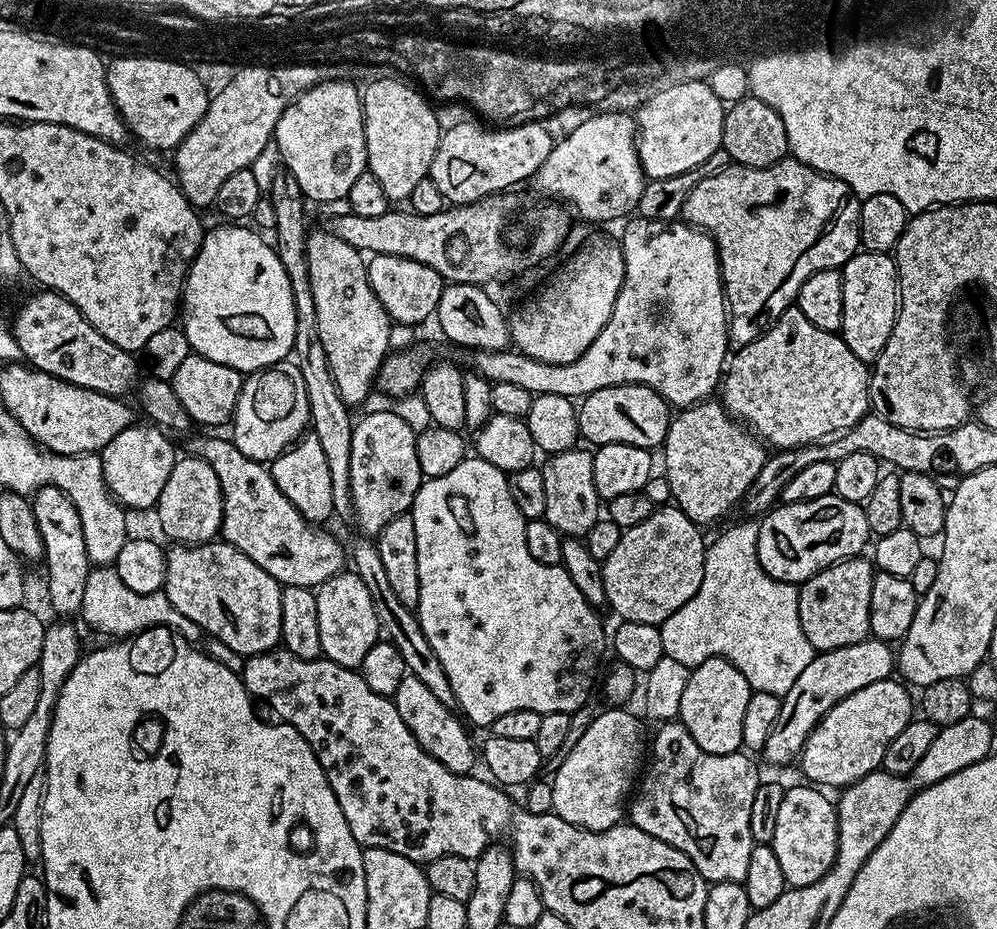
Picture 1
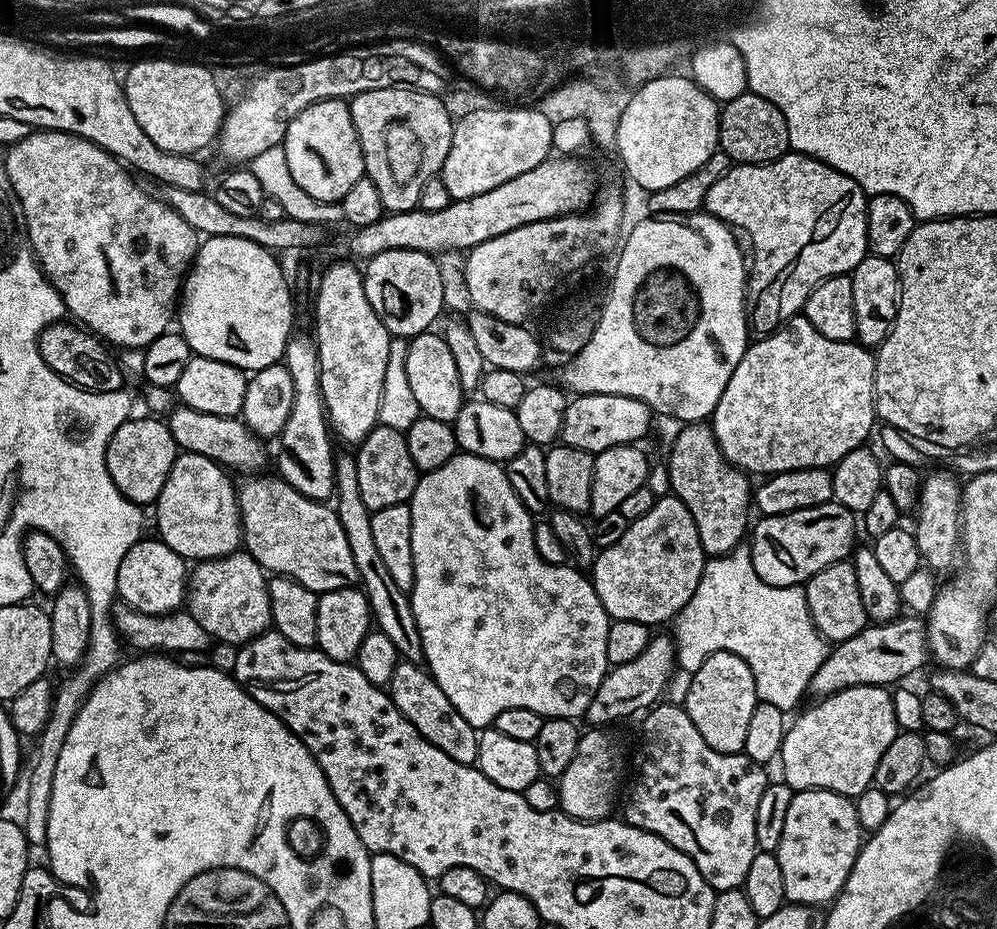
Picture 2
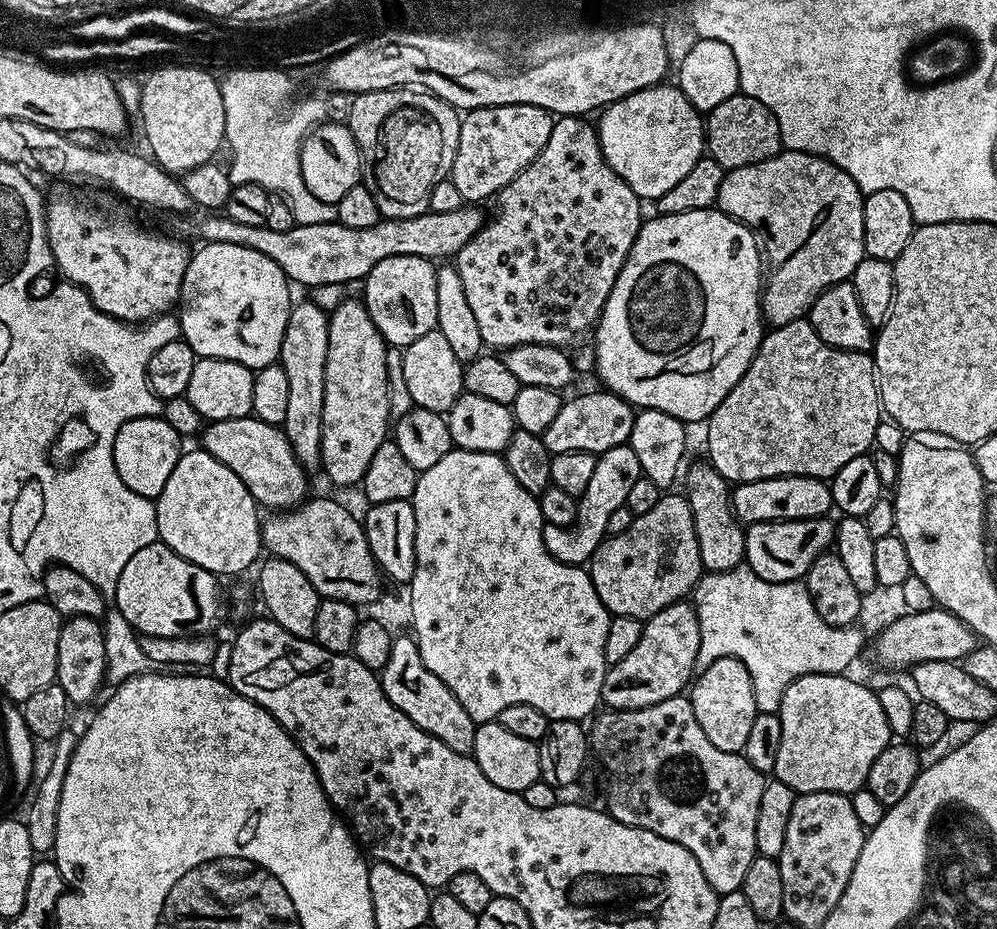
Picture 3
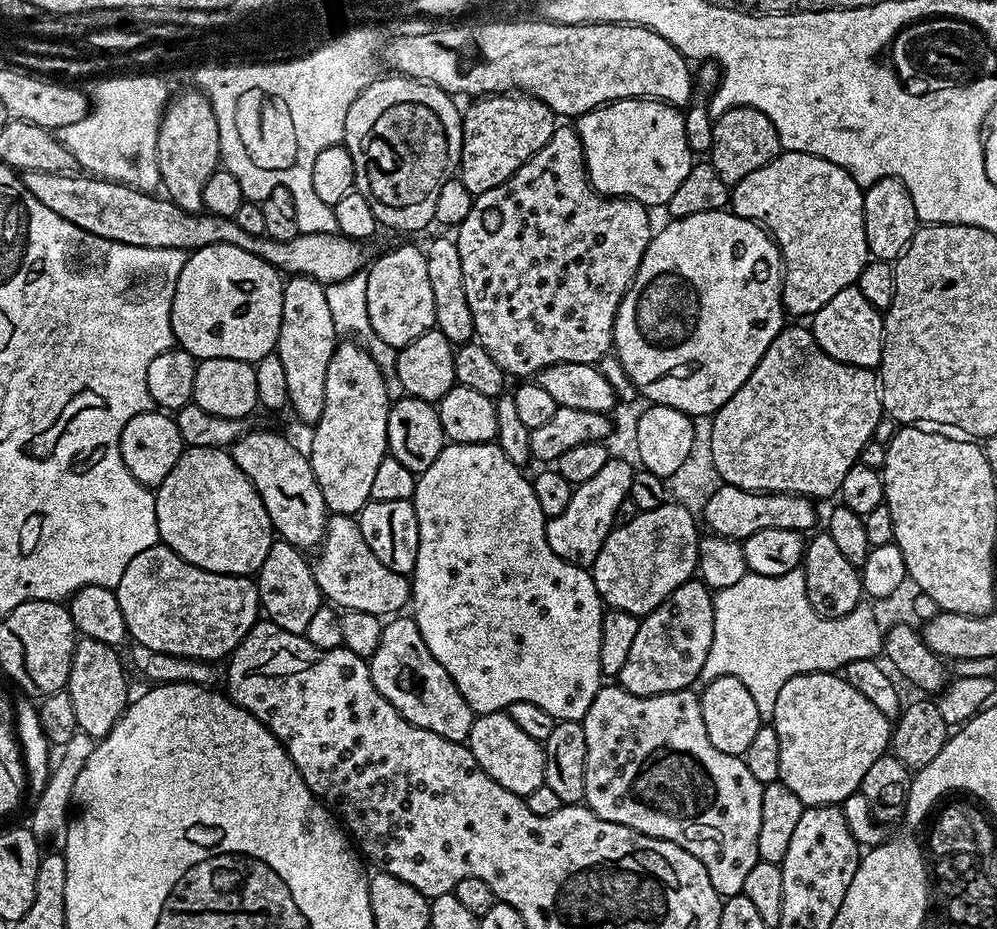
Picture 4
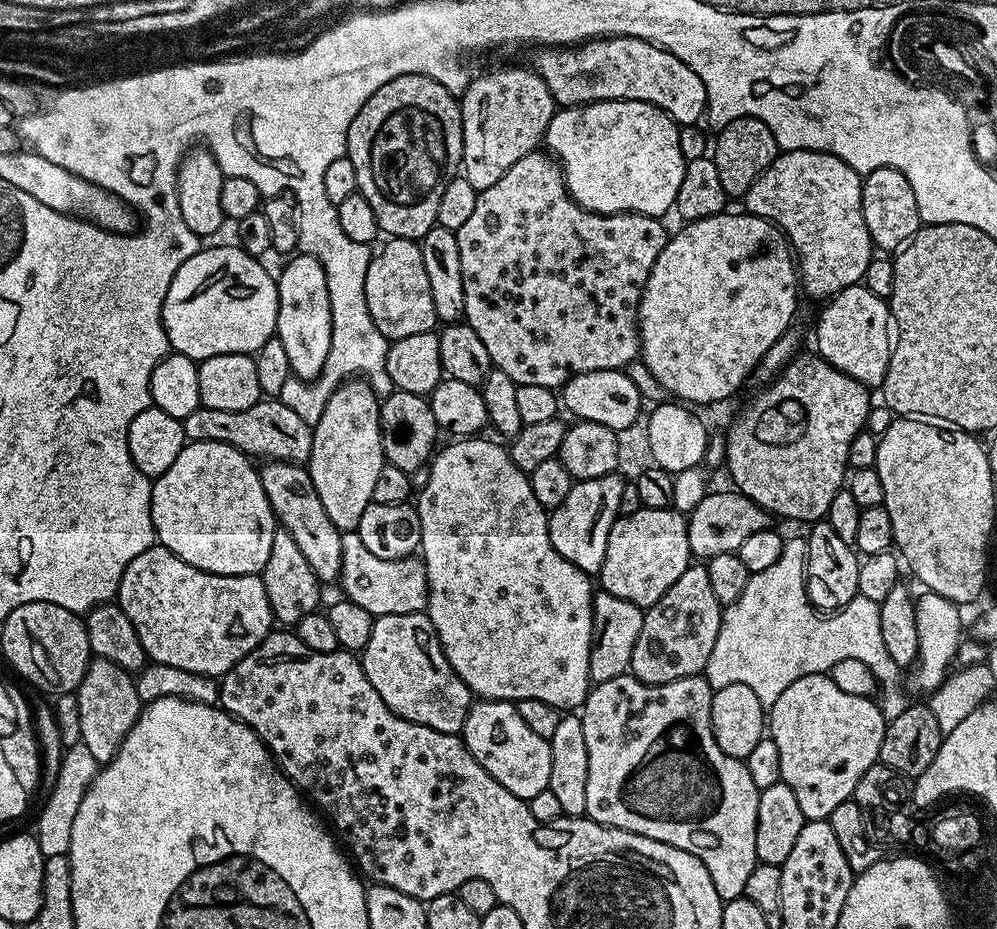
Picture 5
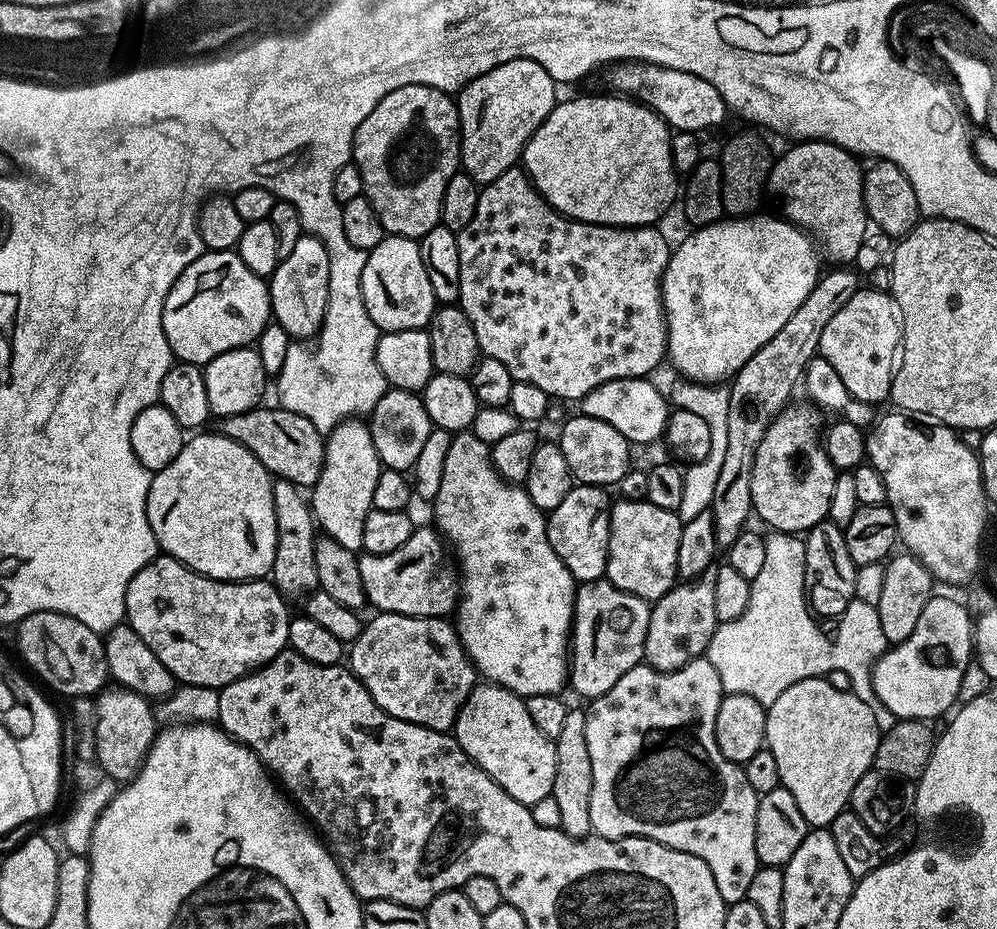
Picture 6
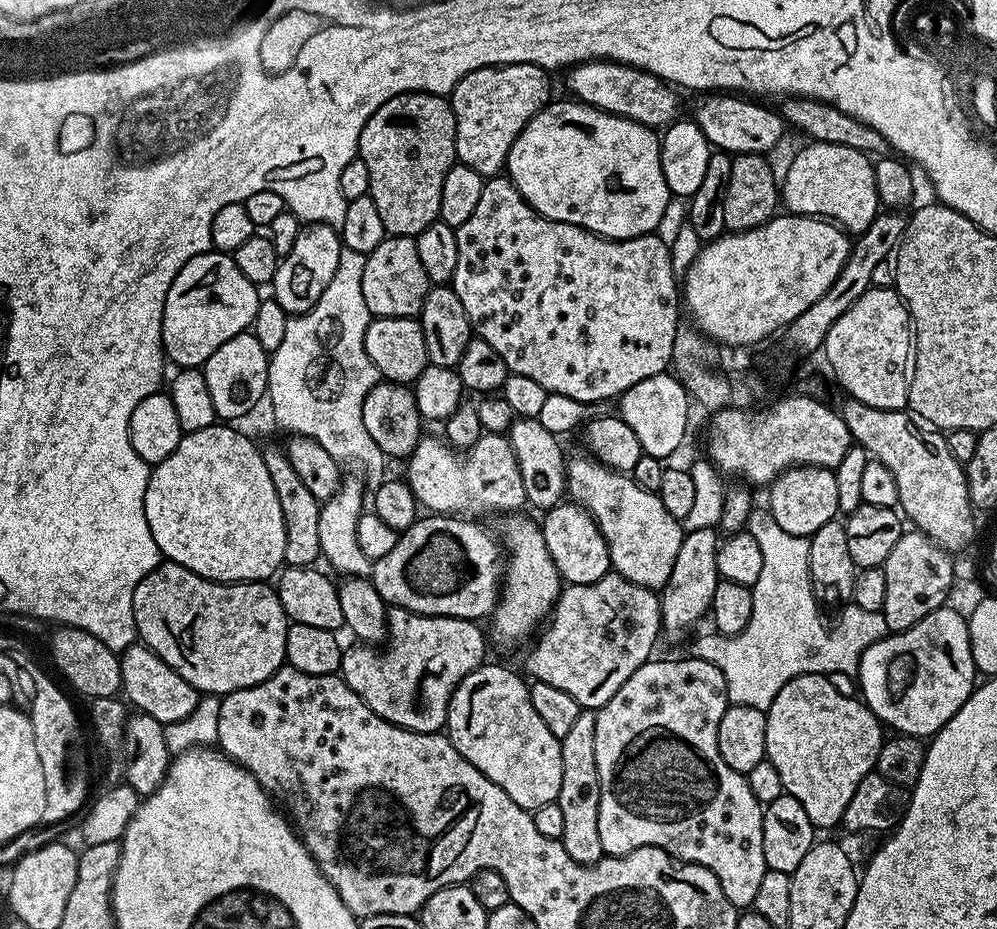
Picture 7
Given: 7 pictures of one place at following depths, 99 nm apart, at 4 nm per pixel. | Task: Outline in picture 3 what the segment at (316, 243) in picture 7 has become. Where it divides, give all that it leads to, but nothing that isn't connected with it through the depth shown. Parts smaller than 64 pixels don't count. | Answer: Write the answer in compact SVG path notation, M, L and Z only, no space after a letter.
M308 298L301 304L300 301L293 303L278 357L278 363L286 370L286 378L290 385L286 418L282 427L298 462L309 474L315 473L315 468L317 471L321 467L322 406L326 390L328 317L329 313L317 304L315 299Z

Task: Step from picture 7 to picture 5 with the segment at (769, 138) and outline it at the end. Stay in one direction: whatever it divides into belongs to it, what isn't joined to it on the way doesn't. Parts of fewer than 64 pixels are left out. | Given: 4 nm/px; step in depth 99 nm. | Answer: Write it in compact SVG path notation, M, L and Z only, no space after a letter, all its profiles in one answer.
M606 36L575 46L544 46L537 52L534 71L550 86L557 105L574 108L599 100L637 100L660 108L681 126L696 126L705 119L708 95L702 78L686 62L642 38Z

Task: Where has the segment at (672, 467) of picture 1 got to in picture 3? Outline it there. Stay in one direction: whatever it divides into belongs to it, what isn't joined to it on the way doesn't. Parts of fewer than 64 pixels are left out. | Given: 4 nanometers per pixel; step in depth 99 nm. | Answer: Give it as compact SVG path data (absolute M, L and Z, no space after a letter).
M696 462L691 466L693 468L688 472L688 492L686 491L686 499L690 510L694 514L694 530L698 534L698 550L702 558L704 572L725 572L726 570L739 568L745 563L744 533L746 528L745 525L736 519L736 515L732 512L732 494L729 481L724 480L722 474L718 474L718 470L707 462Z

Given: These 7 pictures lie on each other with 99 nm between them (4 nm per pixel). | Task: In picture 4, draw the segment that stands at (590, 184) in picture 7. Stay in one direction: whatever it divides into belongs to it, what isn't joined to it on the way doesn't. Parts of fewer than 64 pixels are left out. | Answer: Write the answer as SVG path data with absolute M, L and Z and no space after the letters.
M616 100L584 113L575 121L574 127L582 142L588 181L602 196L623 196L645 206L666 206L670 198L674 198L674 190L682 186L682 178L690 174L694 163L694 153L686 142L684 112L677 105L666 104L662 100Z

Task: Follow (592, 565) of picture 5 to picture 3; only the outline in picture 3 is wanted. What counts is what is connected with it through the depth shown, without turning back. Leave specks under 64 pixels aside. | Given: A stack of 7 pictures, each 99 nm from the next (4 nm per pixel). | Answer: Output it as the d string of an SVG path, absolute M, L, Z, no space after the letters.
M619 444L610 450L599 453L594 481L596 508L577 507L576 520L568 528L545 524L544 541L548 553L563 564L587 565L598 550L600 543L608 536L606 522L609 520L610 514L614 514L614 510L618 510L618 506L628 503L630 489L634 487L634 482L638 482L641 475L639 456L628 444Z

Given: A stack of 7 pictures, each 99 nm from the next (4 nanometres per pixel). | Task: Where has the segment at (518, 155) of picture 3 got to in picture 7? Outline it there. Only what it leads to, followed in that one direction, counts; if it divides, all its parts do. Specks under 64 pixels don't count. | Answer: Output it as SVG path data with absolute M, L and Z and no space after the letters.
M497 64L474 70L455 84L450 103L456 119L457 161L485 178L501 175L508 163L510 146L514 146L530 118L549 103L548 76L536 64Z

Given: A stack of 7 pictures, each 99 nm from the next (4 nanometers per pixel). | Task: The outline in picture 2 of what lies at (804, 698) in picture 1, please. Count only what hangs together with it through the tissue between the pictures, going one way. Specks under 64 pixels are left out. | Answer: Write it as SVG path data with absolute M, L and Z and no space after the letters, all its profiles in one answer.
M904 614L895 620L887 620L885 624L872 622L854 634L854 638L846 638L829 651L822 666L818 666L814 678L810 678L808 692L814 694L813 697L823 698L854 686L896 686L907 681L904 679L911 672L918 671L929 656L928 629L919 615Z

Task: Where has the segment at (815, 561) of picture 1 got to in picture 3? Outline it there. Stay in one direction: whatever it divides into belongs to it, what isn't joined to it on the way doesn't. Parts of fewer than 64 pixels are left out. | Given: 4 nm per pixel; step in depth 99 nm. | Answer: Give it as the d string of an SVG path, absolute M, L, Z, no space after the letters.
M819 516L813 520L775 520L769 524L747 525L744 533L744 558L758 578L777 584L807 577L810 566L833 547L836 524Z

